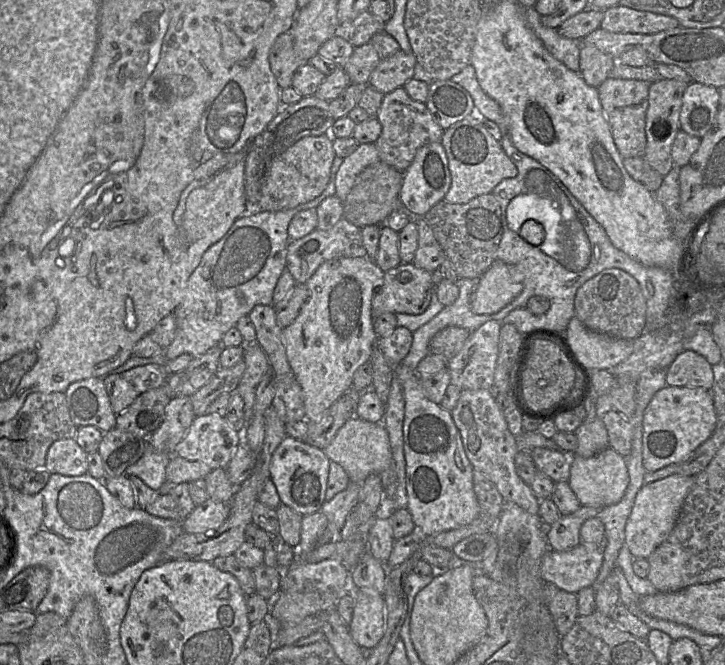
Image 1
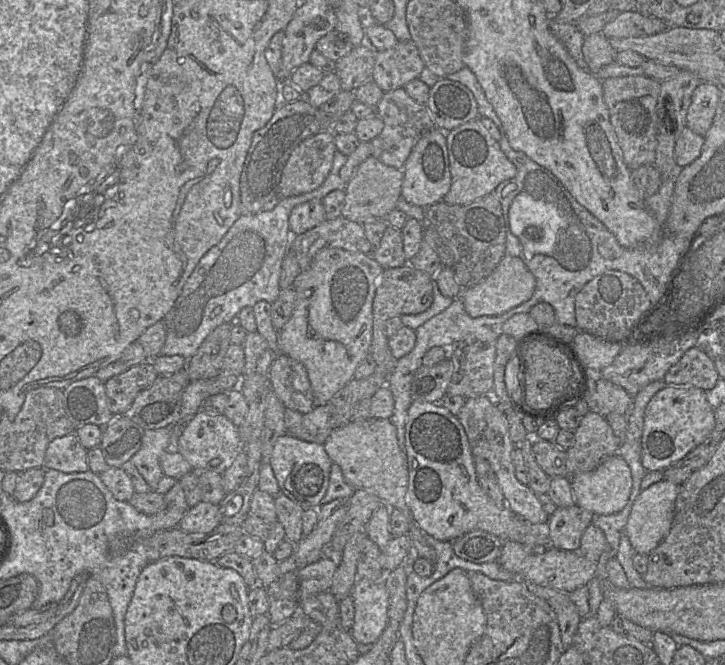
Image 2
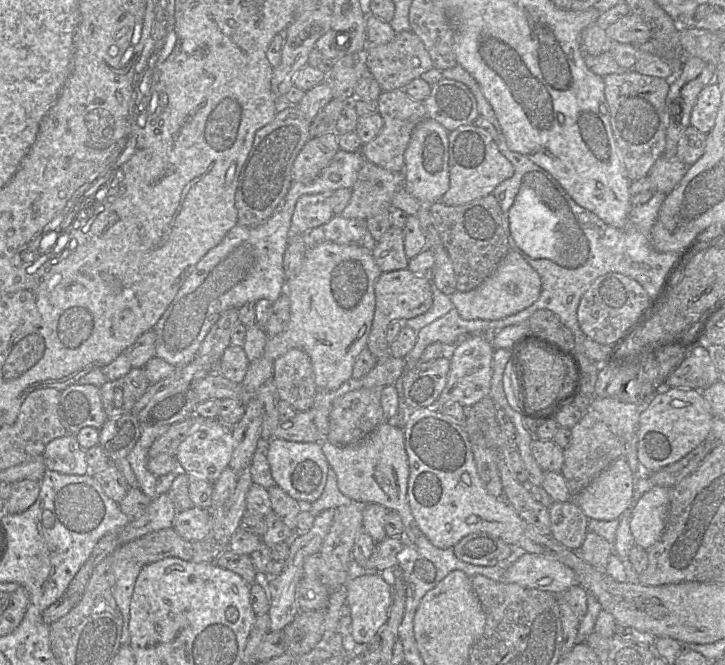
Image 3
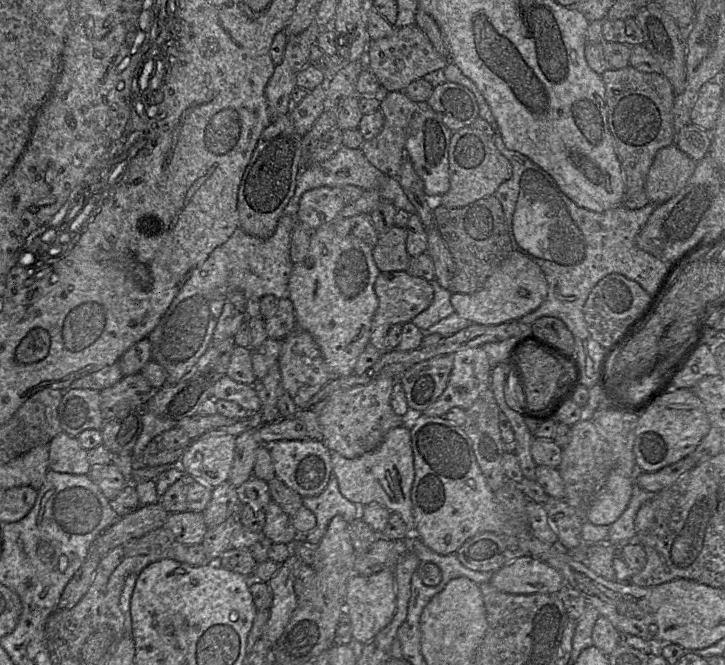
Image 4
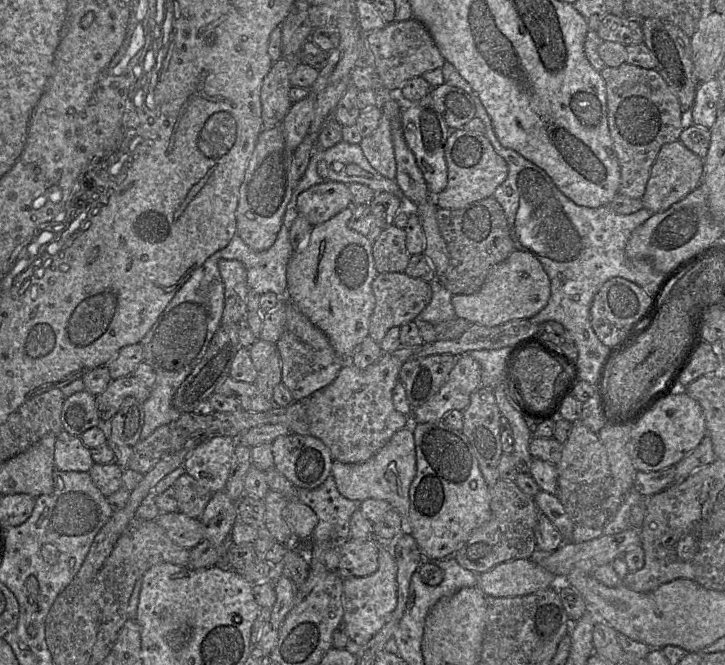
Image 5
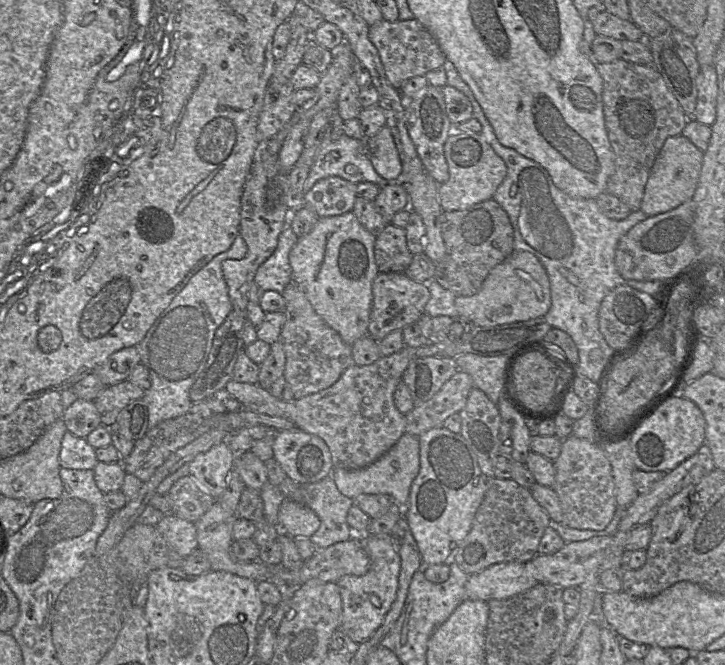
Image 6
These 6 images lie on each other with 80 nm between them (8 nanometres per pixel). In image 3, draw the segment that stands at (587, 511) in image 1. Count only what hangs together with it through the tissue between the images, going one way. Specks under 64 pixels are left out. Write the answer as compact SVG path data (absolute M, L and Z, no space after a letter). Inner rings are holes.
M574 500L553 502L548 512L551 525L550 535L569 550L578 551L588 532L589 518Z

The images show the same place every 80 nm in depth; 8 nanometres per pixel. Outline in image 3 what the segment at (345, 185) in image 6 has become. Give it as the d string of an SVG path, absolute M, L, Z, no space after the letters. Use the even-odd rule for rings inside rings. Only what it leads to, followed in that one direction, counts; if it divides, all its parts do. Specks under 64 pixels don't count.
M330 194L303 195L296 202L292 214L292 233L303 234L325 224L333 216Z

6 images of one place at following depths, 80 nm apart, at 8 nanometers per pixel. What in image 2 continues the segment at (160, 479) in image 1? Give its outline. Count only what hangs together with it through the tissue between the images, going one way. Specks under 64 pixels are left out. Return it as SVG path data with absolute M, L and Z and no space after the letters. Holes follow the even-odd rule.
M178 426L144 430L141 447L129 460L151 490L156 490L163 477L160 458L164 452L174 447L178 433Z

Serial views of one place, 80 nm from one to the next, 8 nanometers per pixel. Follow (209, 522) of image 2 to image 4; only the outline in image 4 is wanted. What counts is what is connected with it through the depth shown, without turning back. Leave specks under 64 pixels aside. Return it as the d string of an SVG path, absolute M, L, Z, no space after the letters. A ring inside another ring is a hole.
M176 512L169 514L163 527L168 528L175 538L188 545L201 544L208 527L202 512Z

